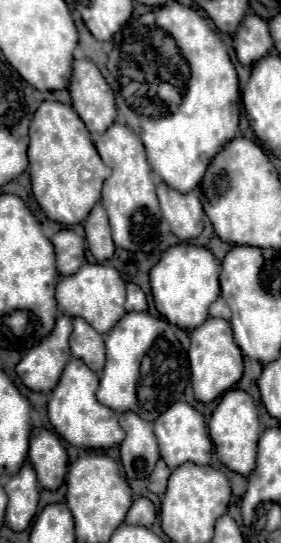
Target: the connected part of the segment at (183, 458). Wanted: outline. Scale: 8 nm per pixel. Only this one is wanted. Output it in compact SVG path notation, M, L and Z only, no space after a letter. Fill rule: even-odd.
M188 402L172 404L162 416L158 416L158 420L154 422L154 434L158 438L160 456L168 464L170 470L178 468L184 462L194 462L198 466L210 464L212 444L210 444L210 436L208 436L204 416L198 410L194 410Z

